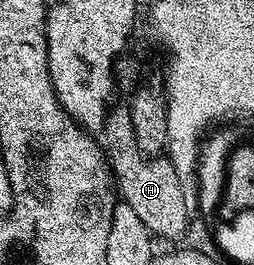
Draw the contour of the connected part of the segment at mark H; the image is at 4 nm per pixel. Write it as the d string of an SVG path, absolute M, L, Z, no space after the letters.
M129 108L109 110L104 126L105 133L104 153L121 200L132 207L136 215L140 215L140 220L148 226L155 238L181 238L187 232L189 211L188 207L184 207L184 191L180 191L180 179L176 177L170 158L165 155L146 156L138 150Z

